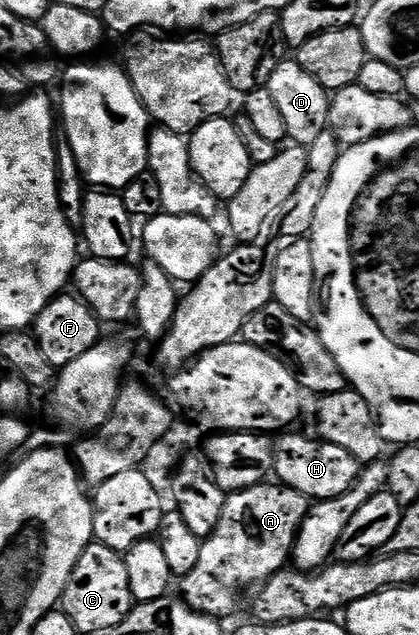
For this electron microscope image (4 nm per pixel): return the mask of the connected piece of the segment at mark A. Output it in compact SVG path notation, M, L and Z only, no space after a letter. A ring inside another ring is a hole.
M262 482L230 492L223 515L212 536L202 543L199 562L191 574L180 577L180 599L204 616L226 618L237 608L241 588L260 586L290 563L303 518L307 518L309 497L280 482ZM286 563L286 564L285 564ZM253 584L253 585L252 585Z

